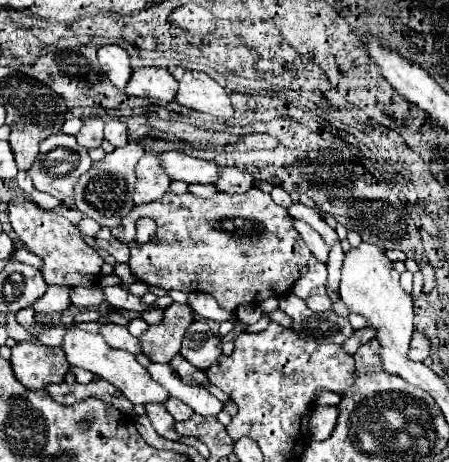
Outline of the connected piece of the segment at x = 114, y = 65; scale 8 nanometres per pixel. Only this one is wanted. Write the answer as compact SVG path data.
M118 44L100 46L98 48L98 60L100 60L100 66L104 68L104 72L108 74L110 82L116 88L124 88L128 84L132 68L130 68L128 52L122 46L118 46Z

